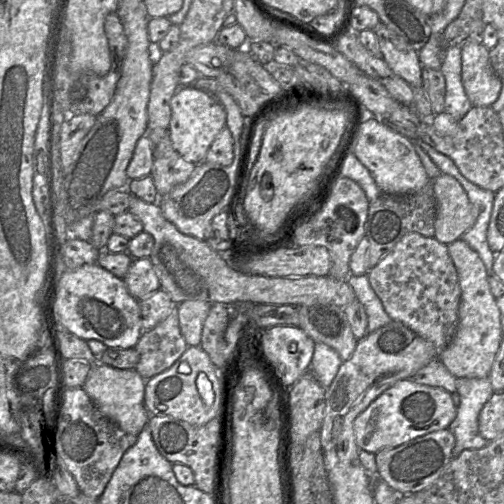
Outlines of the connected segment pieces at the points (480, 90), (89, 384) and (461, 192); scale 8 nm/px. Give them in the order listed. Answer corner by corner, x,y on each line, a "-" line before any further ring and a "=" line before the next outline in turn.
467,39
461,44
461,56
462,83
470,102
491,107
499,97
503,80
491,66
489,49
=
96,362
82,388
107,418
125,432
139,435
149,420
149,412
144,405
145,382
135,369
118,369
=
441,173
433,180
436,198
434,238
449,245
469,230
475,223
479,208
474,206
459,181

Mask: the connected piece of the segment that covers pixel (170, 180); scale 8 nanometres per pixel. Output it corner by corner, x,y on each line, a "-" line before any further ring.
177,153
170,157
154,159
150,175
154,180
158,195
165,195
176,185
187,181
195,166

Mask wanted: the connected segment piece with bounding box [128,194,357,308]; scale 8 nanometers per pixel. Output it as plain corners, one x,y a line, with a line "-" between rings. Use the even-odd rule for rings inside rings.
131,194
128,211
141,221
143,230
152,235
154,244
149,258
159,278
160,288
168,293
175,304
188,300
203,300
210,303
221,302
227,305
291,304
300,306
329,303
344,308
357,300
354,290
347,280
339,280
329,274
325,276
268,277
244,273
231,265
226,255
211,248
206,241
179,231
174,224
163,216
158,203
148,203

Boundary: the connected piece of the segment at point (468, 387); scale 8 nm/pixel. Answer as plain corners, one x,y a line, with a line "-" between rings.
456,378
456,389
460,397
457,414
449,429
455,437
452,457
458,456
466,449
480,449
489,441
479,433
479,414
495,392
490,378

